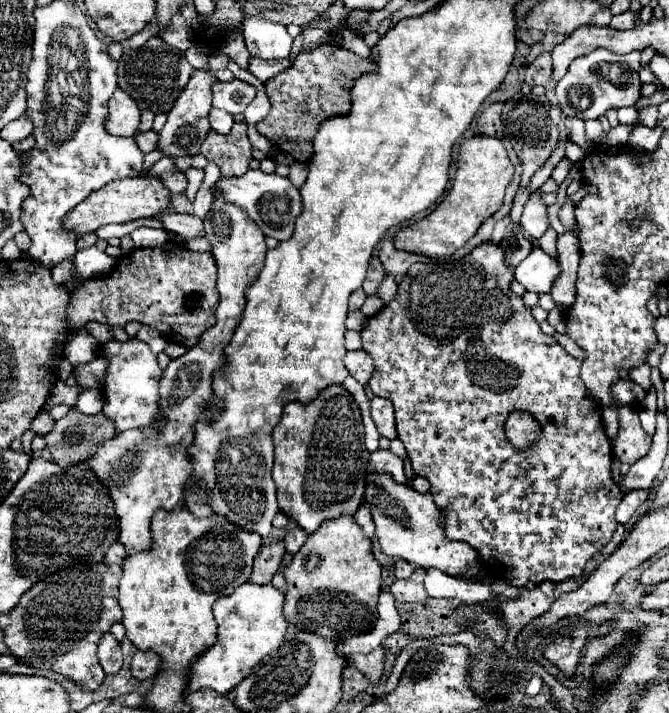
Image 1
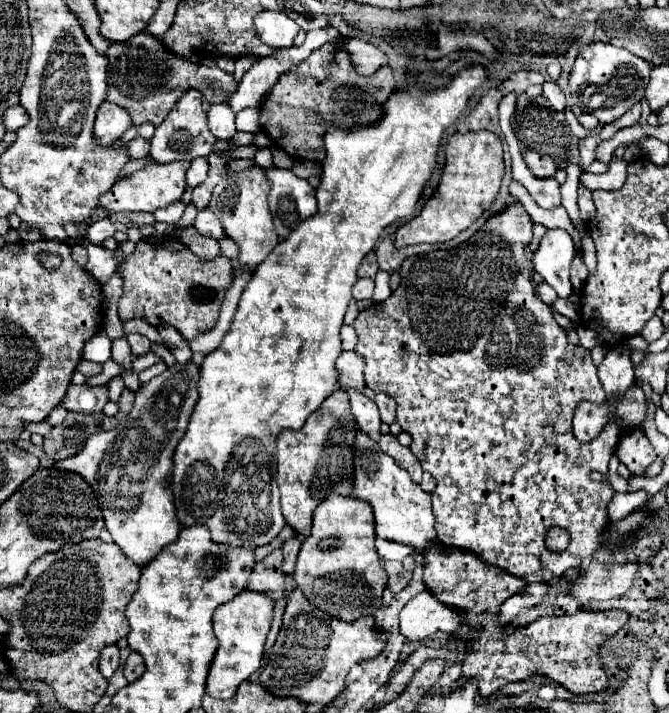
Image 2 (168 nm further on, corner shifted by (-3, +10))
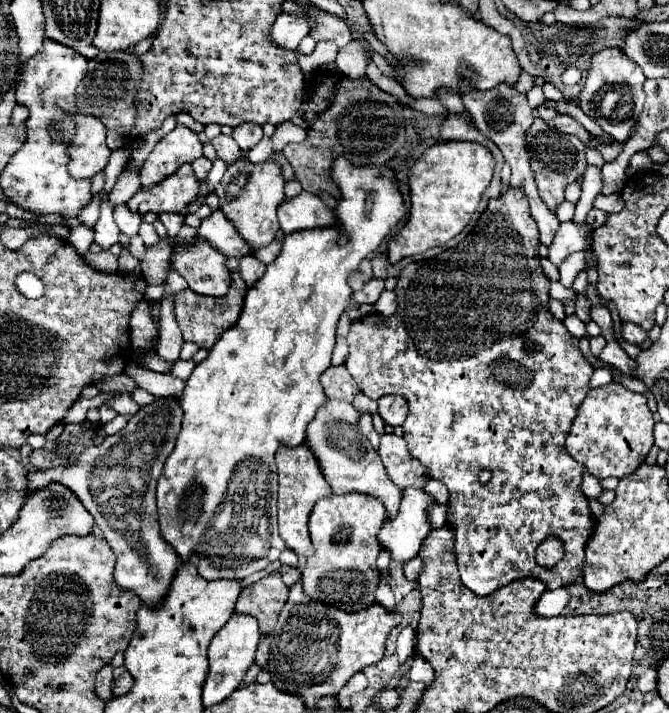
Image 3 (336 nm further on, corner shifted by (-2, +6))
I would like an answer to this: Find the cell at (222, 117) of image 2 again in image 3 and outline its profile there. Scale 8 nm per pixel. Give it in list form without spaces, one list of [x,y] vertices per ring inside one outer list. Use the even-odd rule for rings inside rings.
[[[219,134],[217,138],[211,140],[211,144],[215,146],[217,154],[221,160],[225,162],[235,162],[241,158],[241,152],[239,152],[239,146],[237,142],[231,138],[231,136],[225,136],[225,134]]]

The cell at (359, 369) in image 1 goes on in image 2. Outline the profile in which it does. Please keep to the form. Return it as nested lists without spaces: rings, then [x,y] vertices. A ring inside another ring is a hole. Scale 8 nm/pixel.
[[[342,352],[340,358],[336,360],[336,370],[338,370],[338,388],[348,392],[348,390],[364,390],[364,378],[362,378],[362,358],[358,354]]]

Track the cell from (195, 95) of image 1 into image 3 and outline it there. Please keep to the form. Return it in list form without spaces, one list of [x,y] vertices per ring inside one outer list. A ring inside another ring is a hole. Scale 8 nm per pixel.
[[[177,124],[149,154],[141,168],[141,186],[153,186],[159,180],[171,176],[181,164],[193,162],[203,156],[203,144],[197,132],[183,124]]]

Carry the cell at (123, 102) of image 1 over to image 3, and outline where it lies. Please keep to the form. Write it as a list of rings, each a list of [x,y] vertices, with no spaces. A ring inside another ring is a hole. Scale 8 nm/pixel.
[[[77,114],[77,134],[69,148],[69,170],[77,178],[93,178],[107,166],[111,150],[105,144],[107,128],[99,118]]]

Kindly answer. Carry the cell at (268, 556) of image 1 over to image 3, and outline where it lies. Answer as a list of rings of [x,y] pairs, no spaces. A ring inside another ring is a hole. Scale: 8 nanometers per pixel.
[[[271,572],[265,578],[257,580],[251,586],[245,586],[235,612],[239,614],[253,614],[259,620],[259,630],[261,630],[261,642],[255,654],[255,662],[263,666],[269,656],[269,646],[275,634],[275,624],[279,618],[281,608],[287,602],[289,588],[283,584],[279,572]]]

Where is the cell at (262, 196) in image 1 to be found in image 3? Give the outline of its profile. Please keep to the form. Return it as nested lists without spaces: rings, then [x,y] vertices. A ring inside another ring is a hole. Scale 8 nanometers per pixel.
[[[301,192],[295,198],[285,198],[279,204],[279,224],[285,234],[303,228],[323,228],[335,224],[335,214],[321,202],[317,194]]]

